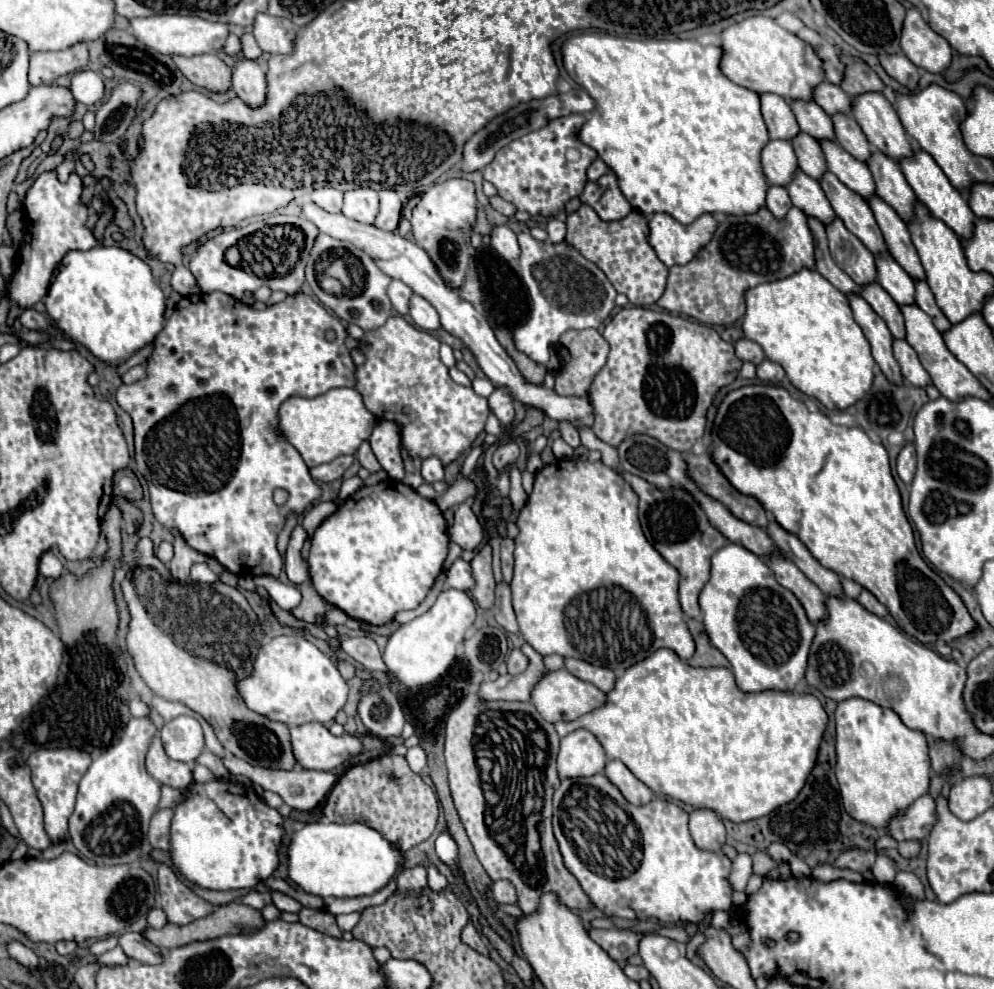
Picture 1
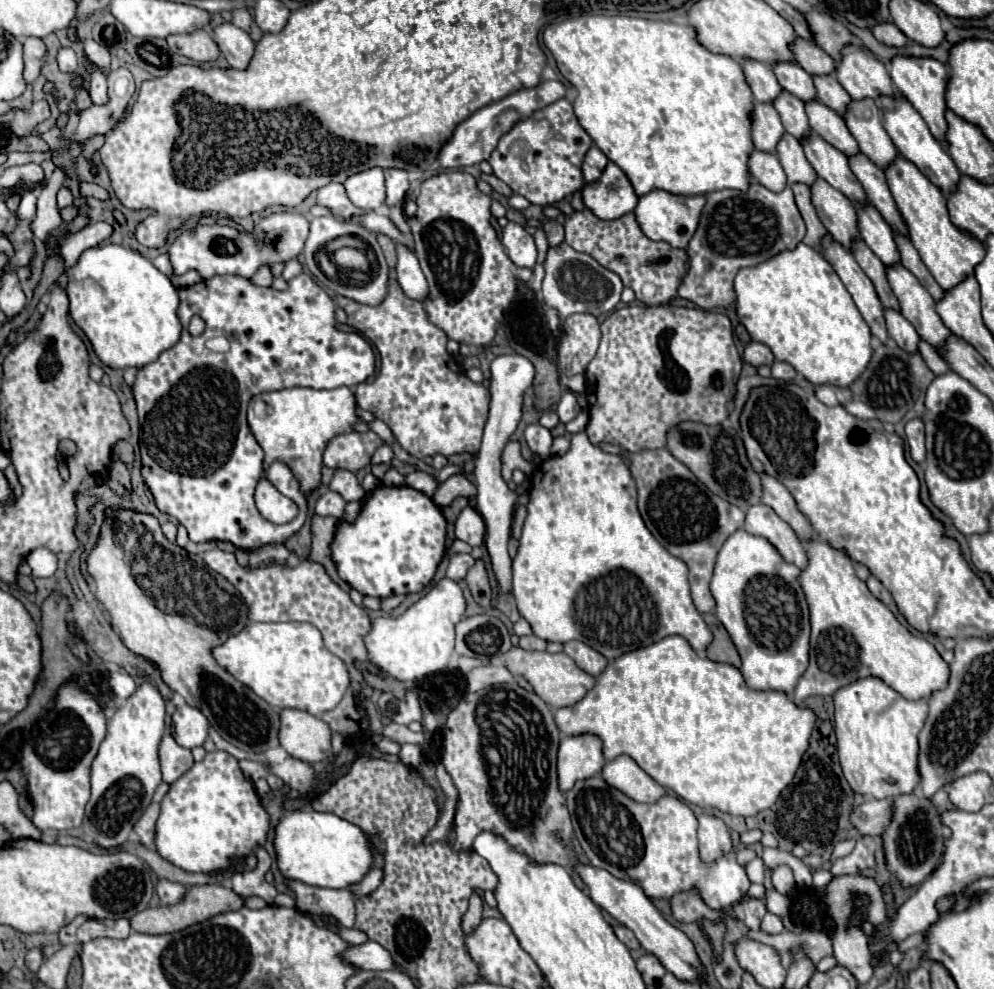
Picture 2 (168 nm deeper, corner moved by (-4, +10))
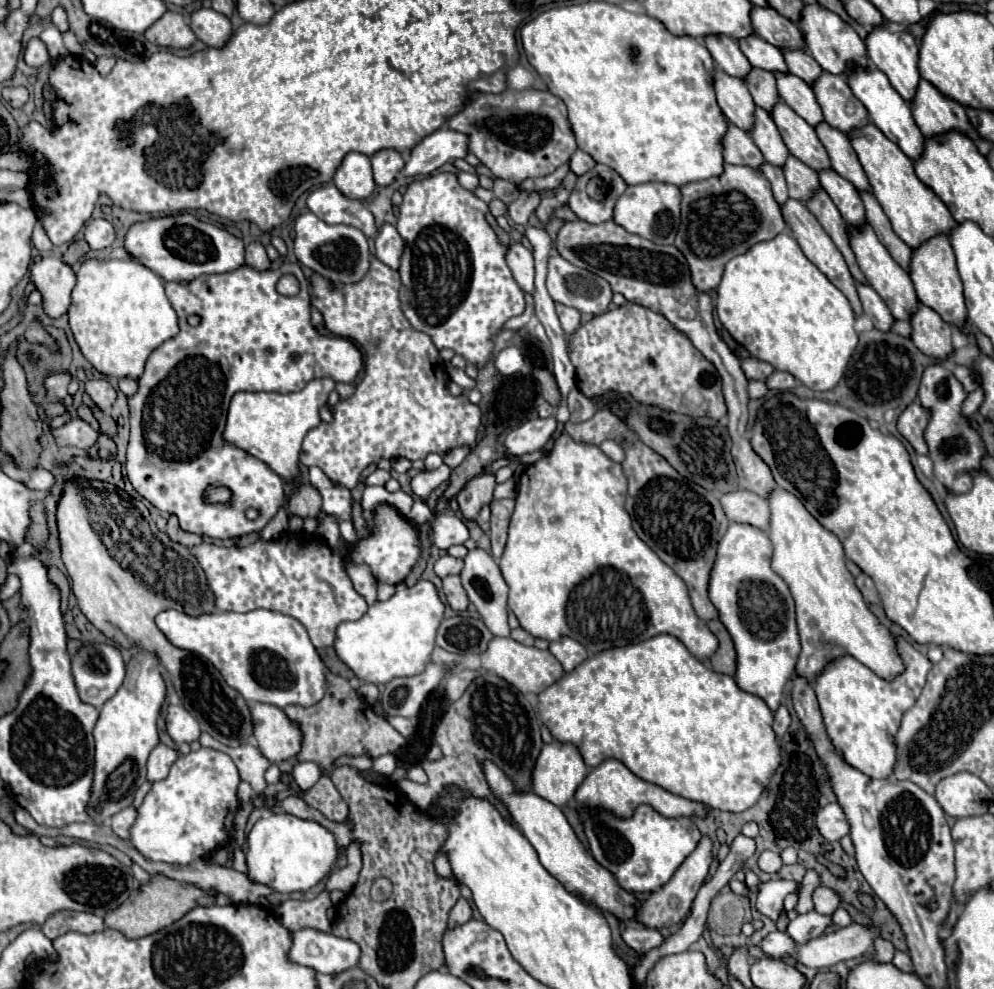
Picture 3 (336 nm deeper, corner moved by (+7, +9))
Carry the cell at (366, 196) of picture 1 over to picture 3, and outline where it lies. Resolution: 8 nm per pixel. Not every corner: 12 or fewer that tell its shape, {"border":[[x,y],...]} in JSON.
{"border":[[349,153],[333,177],[347,197],[375,191],[371,161]]}

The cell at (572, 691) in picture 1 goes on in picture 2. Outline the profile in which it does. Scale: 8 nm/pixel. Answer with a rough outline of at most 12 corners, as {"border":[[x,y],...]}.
{"border":[[512,646],[504,664],[552,708],[572,706],[596,678],[564,652]]}

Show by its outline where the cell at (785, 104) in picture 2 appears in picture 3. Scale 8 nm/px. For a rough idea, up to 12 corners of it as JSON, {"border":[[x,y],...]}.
{"border":[[751,71],[745,79],[757,107],[767,113],[781,101],[775,75]]}

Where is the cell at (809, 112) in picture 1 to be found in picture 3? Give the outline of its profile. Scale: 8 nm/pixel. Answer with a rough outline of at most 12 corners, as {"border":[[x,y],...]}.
{"border":[[753,35],[739,49],[749,63],[769,73],[787,73],[777,47]]}

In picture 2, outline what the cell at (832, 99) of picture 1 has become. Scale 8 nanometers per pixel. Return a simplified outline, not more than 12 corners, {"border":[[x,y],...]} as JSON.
{"border":[[810,38],[790,50],[808,74],[832,74],[834,60]]}

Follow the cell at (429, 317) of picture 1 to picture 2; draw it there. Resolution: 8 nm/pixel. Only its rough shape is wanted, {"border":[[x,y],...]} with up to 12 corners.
{"border":[[396,244],[396,278],[406,296],[428,296],[418,258]]}

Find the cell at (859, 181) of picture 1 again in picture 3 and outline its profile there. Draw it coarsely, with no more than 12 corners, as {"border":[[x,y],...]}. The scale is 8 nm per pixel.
{"border":[[775,75],[781,99],[811,127],[823,123],[813,89],[799,77]]}

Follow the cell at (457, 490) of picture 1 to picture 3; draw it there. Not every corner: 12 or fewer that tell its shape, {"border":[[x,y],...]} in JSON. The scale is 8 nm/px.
{"border":[[495,473],[471,477],[457,493],[467,519],[475,519],[491,503]]}

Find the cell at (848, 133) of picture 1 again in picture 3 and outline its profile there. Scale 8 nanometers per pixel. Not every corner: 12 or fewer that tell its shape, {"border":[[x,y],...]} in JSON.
{"border":[[807,51],[783,53],[789,71],[809,87],[823,73]]}

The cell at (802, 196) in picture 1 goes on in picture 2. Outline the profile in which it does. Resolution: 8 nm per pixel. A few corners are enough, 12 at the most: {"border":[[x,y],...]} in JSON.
{"border":[[784,132],[776,156],[788,182],[810,186],[816,172],[802,144]]}

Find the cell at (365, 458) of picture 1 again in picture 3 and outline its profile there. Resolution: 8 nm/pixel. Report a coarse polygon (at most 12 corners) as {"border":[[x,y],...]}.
{"border":[[451,469],[419,471],[411,479],[411,491],[421,501],[449,479]]}

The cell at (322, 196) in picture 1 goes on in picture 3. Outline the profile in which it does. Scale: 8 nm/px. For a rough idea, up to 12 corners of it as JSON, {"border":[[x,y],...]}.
{"border":[[333,183],[307,197],[307,207],[329,225],[351,225],[377,235],[375,217],[343,197]]}

